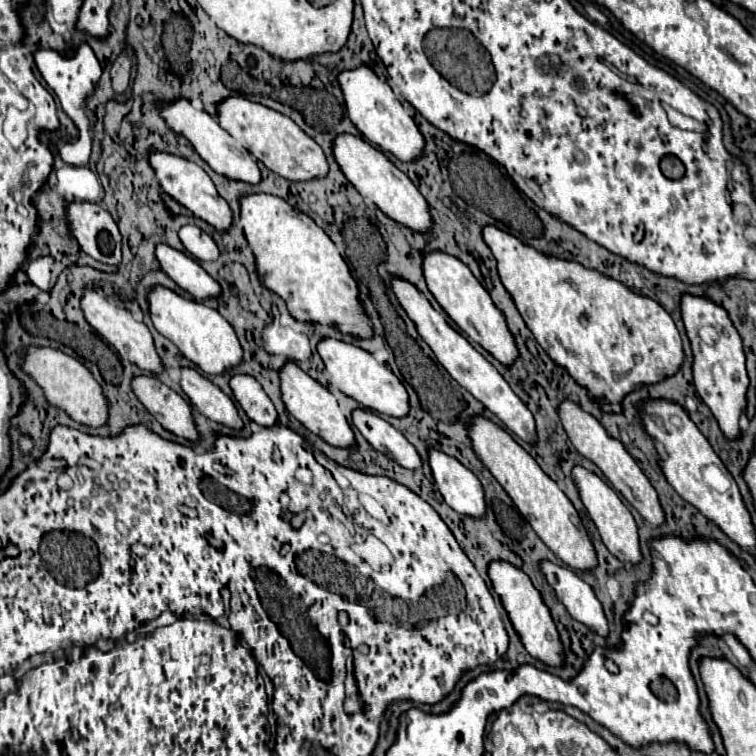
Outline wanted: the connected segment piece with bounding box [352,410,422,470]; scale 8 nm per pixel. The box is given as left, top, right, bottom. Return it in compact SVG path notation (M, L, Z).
M354 410L352 422L374 450L386 454L402 468L408 470L422 468L422 458L418 450L392 424L382 420L378 414L366 410Z

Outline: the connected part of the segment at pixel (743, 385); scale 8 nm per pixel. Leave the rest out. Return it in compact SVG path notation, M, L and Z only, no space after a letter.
M684 298L682 302L682 320L686 326L686 334L694 352L694 386L702 402L712 410L714 418L720 424L720 430L726 438L738 440L740 416L746 412L746 394L748 394L748 372L746 372L746 354L742 348L742 338L732 326L728 314L720 310L714 302L706 298Z

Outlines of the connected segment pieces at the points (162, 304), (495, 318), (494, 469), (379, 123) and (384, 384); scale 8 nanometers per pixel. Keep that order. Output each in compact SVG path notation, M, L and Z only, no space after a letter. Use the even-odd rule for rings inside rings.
M156 286L150 292L150 314L156 330L168 340L172 340L176 348L202 372L216 376L242 362L242 346L236 338L234 328L214 308L208 308L194 300L184 300L176 292L164 286Z
M430 252L424 256L424 278L426 278L428 290L434 294L438 304L444 308L444 312L458 324L458 328L468 338L472 338L476 344L480 344L486 352L490 352L506 368L510 368L516 362L520 352L518 352L516 340L506 324L506 316L494 306L490 294L474 278L474 274L470 272L470 268L466 264L462 264L458 258L448 256L444 252Z
M476 416L476 422L472 422L470 438L472 438L478 458L492 472L492 476L502 484L502 488L508 492L508 496L518 506L520 514L536 530L540 540L566 566L570 566L574 570L594 570L598 566L596 550L580 522L576 508L566 498L566 494L558 488L558 484L542 472L538 462L518 442L514 442L514 438L506 430L502 430L500 426L492 424L490 420L486 420L482 416Z
M368 66L344 72L340 76L340 86L344 90L348 116L354 126L364 134L364 138L368 138L372 144L378 144L382 150L394 154L400 162L416 162L422 158L426 146L424 136L400 104L400 100L394 96L392 88L382 82Z
M324 338L318 344L318 354L324 360L328 374L332 376L334 384L340 388L342 394L354 398L364 408L370 408L370 410L386 414L386 416L404 418L408 414L410 402L408 402L408 392L406 392L404 384L386 366L378 364L370 352L366 352L354 344L346 344L346 342L340 342L334 338Z

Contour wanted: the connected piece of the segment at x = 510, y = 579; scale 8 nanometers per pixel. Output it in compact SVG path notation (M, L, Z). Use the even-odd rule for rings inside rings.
M492 562L488 568L488 576L492 580L492 590L502 598L502 604L510 616L510 622L520 634L522 644L528 650L528 654L544 662L546 666L552 666L552 668L564 666L566 654L560 642L560 634L556 630L556 624L550 616L548 606L544 604L540 592L532 586L530 578L522 570L516 570L516 566L508 566L508 562Z

